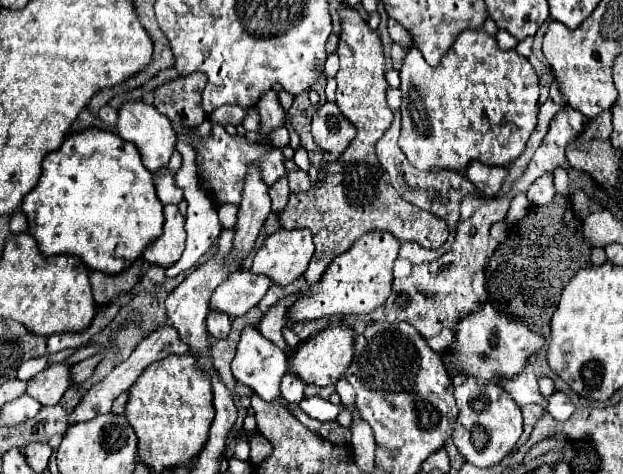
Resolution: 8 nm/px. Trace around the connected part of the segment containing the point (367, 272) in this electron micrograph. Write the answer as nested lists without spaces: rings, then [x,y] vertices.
[[[373,230],[361,236],[345,254],[327,268],[323,280],[309,286],[309,290],[299,296],[293,306],[293,320],[319,320],[325,316],[345,316],[345,314],[367,314],[383,306],[391,294],[393,284],[393,262],[397,258],[399,244],[393,240],[391,232]]]

